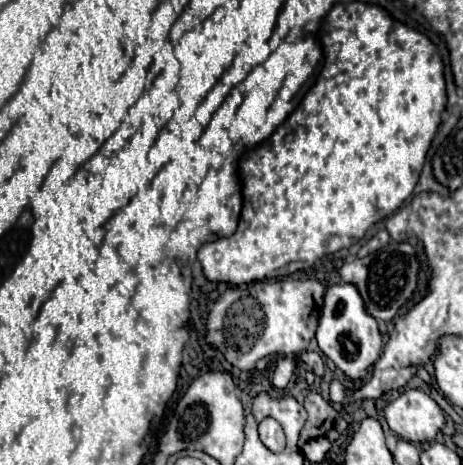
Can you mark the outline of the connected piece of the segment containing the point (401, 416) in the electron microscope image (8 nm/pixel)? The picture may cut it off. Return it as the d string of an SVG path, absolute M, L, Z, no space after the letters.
M407 388L385 406L389 428L409 442L431 442L443 428L443 410L421 390Z

